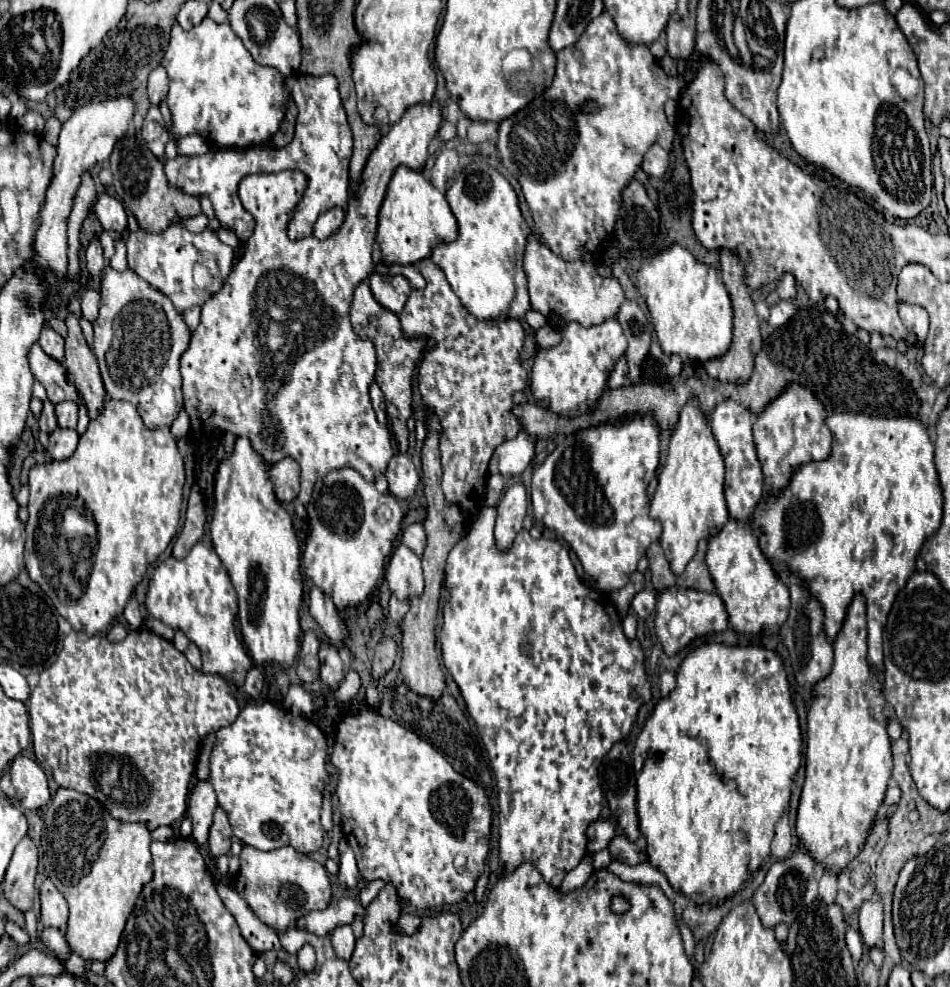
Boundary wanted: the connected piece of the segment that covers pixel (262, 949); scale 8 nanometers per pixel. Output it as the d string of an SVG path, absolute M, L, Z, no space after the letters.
M216 883L216 889L218 889L220 899L228 907L228 911L236 917L236 923L242 931L242 937L248 941L248 945L254 949L254 953L264 955L268 951L276 951L276 953L282 951L282 945L278 941L276 931L270 929L268 925L264 925L234 889L230 889L224 883Z

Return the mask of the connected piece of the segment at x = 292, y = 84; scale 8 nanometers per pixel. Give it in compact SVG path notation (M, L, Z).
M296 73L286 79L294 103L298 107L296 135L290 145L282 149L272 147L248 147L248 149L216 149L196 157L164 159L164 173L168 185L194 197L208 197L214 205L216 217L222 227L230 229L238 241L248 241L254 229L254 219L242 209L238 201L238 183L252 173L278 173L284 169L298 169L308 175L308 189L298 203L294 217L288 225L290 239L300 239L312 233L318 215L332 207L344 207L348 203L348 165L352 157L352 131L346 121L346 111L338 95L338 81L334 75L312 77Z

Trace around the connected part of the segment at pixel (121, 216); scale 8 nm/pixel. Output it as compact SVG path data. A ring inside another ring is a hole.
M100 193L96 197L96 201L92 203L90 211L96 213L96 217L104 229L116 232L123 232L126 229L126 211L124 211L122 203L118 199L110 197L108 193Z

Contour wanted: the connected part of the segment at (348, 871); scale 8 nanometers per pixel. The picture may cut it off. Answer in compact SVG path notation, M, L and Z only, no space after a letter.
M342 839L340 841L340 871L338 871L338 881L344 887L354 887L358 881L358 867L356 867L356 859L354 859L354 851L352 847Z

